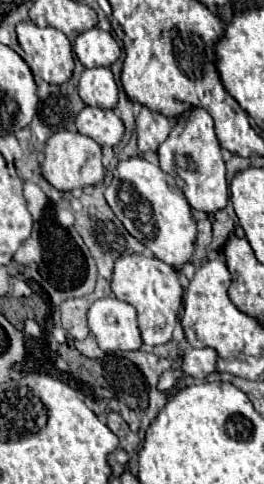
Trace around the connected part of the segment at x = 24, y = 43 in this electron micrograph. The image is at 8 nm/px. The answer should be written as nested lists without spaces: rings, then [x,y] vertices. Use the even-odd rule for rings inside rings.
[[[33,22],[17,26],[21,48],[39,68],[39,74],[49,84],[63,84],[73,74],[73,52],[69,38],[57,28],[39,28]]]

